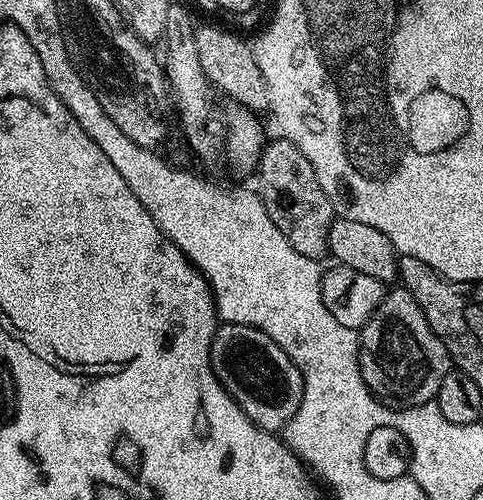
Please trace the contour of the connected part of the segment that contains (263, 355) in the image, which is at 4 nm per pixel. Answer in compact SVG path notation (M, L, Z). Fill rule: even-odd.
M221 323L213 338L209 360L215 377L225 386L229 396L262 431L280 432L291 417L295 417L305 392L303 377L295 361L291 361L265 331L247 325Z

